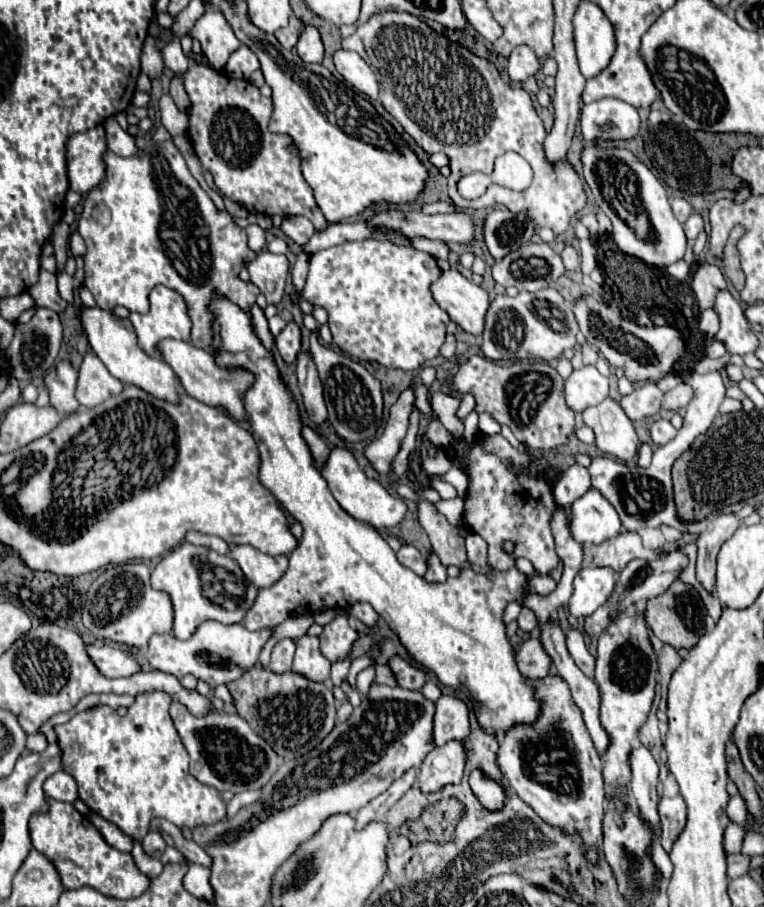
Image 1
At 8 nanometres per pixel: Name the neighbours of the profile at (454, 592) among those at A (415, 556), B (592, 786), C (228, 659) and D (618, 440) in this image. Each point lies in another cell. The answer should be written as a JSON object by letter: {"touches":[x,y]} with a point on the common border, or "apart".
{"A":{"touches":[406,566]},"B":{"touches":[537,719]},"C":{"touches":[257,629]},"D":"apart"}

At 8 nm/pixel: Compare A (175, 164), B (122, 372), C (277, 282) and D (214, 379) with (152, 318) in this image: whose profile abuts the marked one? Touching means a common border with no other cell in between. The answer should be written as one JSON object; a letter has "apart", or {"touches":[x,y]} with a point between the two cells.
{"A":{"touches":[179,296]},"B":{"touches":[138,342]},"C":"apart","D":{"touches":[170,338]}}

